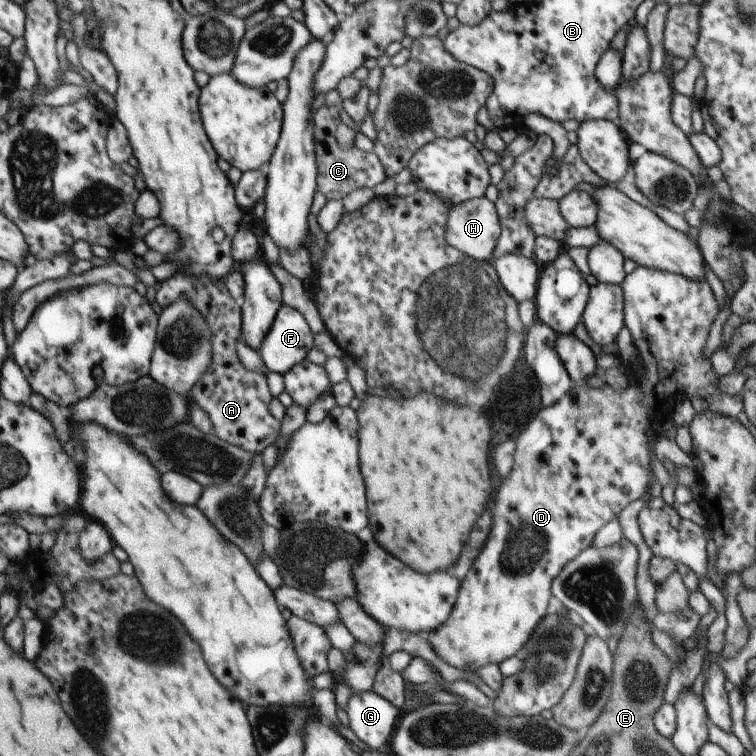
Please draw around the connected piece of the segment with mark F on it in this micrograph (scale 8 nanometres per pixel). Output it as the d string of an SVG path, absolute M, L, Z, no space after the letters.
M282 304L258 354L269 371L284 374L306 360L314 347L314 334L305 316Z

